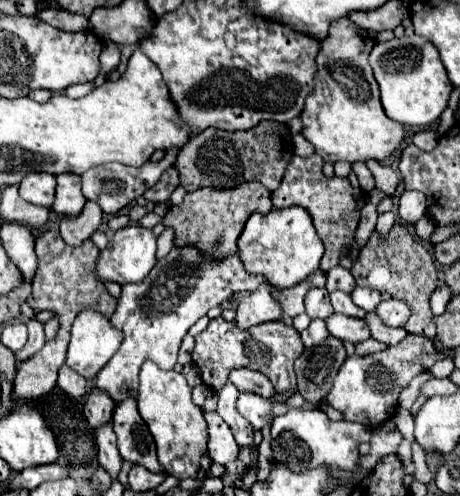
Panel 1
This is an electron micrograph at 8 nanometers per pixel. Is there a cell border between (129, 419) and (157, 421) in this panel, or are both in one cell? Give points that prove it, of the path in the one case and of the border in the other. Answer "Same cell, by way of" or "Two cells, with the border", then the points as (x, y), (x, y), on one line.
Two cells, with the border (136, 398), (139, 414), (147, 423), (153, 435), (157, 458), (164, 472)

